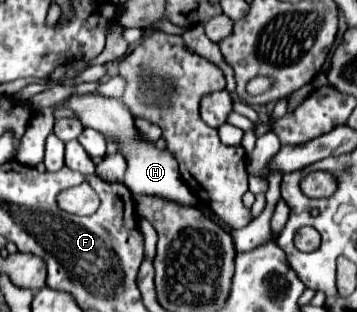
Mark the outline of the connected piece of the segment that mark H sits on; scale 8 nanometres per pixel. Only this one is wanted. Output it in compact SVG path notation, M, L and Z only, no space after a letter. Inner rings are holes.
M82 94L82 96L70 96L64 102L64 106L70 108L84 126L98 130L100 134L106 136L106 140L110 140L118 146L118 152L126 158L126 164L128 164L124 184L130 188L132 194L160 196L160 198L166 198L166 200L176 202L180 206L196 206L198 204L198 198L182 182L176 158L168 150L158 150L154 142L148 142L140 136L140 132L134 126L134 116L130 114L128 106L122 100L106 98L100 94Z

